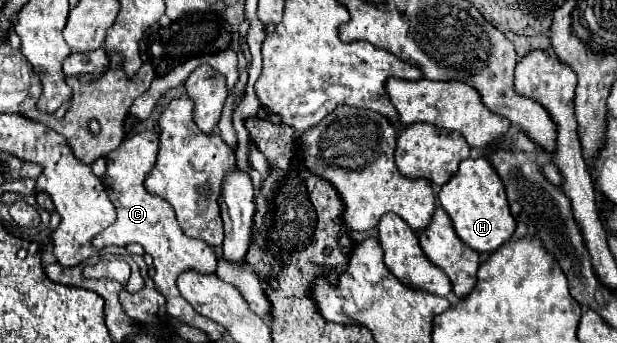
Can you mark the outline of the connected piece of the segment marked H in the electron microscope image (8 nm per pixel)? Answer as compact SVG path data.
M485 158L463 160L457 174L441 188L439 202L447 210L457 236L477 252L497 250L515 232L515 218L509 212L503 182Z

